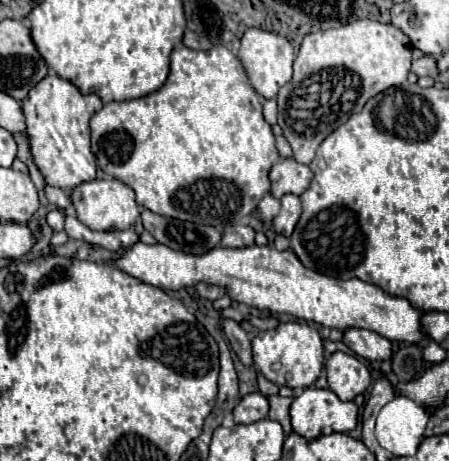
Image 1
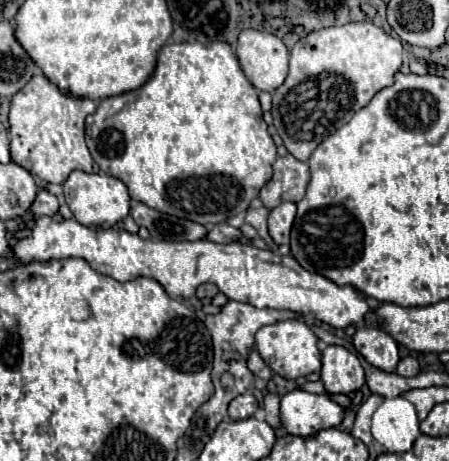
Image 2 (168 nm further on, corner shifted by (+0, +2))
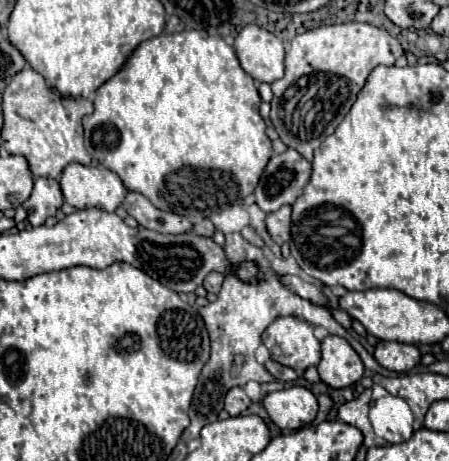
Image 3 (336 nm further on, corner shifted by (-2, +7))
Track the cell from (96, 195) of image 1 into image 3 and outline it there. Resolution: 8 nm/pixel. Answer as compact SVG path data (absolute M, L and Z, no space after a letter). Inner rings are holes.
M79 162L65 166L61 174L61 190L65 202L79 210L107 208L107 212L115 212L125 198L123 182L115 172L107 168L83 166Z

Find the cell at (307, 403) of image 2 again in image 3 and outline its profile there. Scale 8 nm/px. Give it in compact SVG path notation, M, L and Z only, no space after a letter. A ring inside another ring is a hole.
M303 386L285 388L263 396L263 406L277 428L297 430L315 420L319 410L317 398Z

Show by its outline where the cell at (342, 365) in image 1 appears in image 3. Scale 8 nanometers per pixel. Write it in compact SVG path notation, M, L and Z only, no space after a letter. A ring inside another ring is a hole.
M327 336L321 342L321 362L317 364L319 378L331 388L345 388L361 380L363 362L351 344L341 336Z

